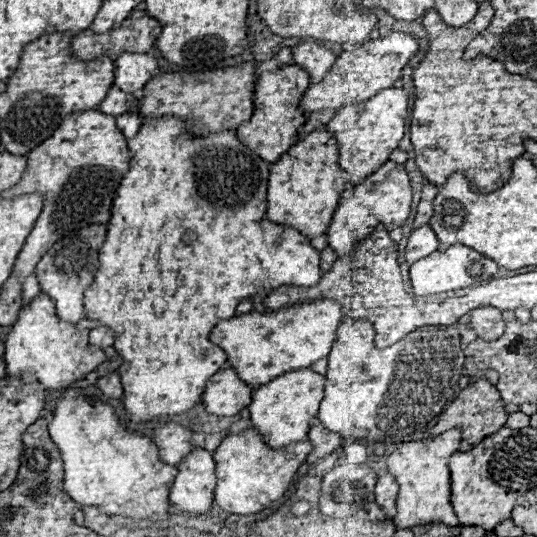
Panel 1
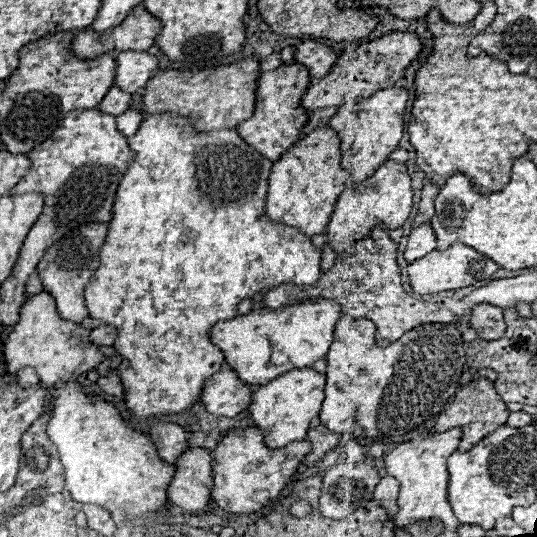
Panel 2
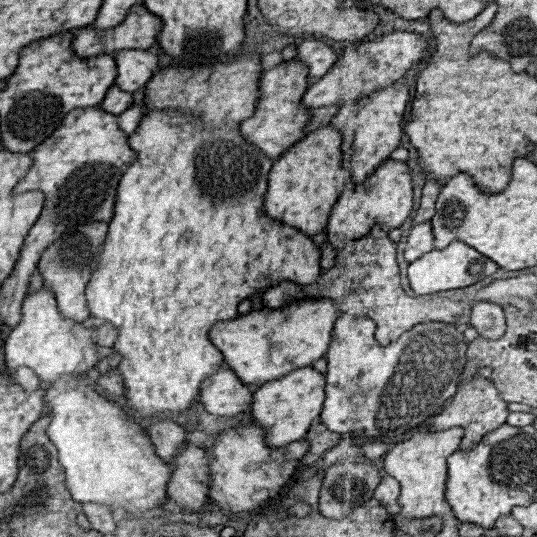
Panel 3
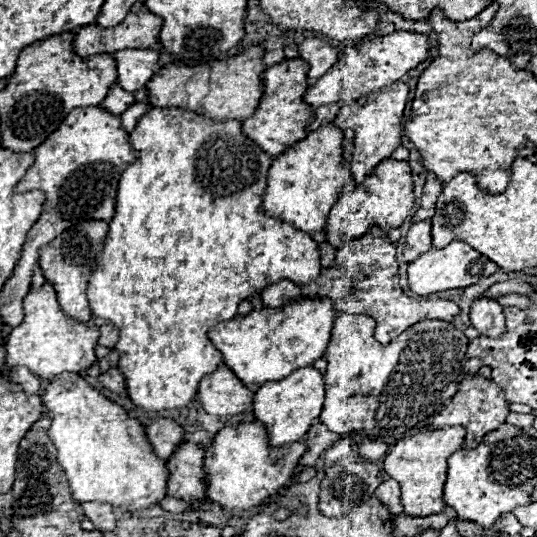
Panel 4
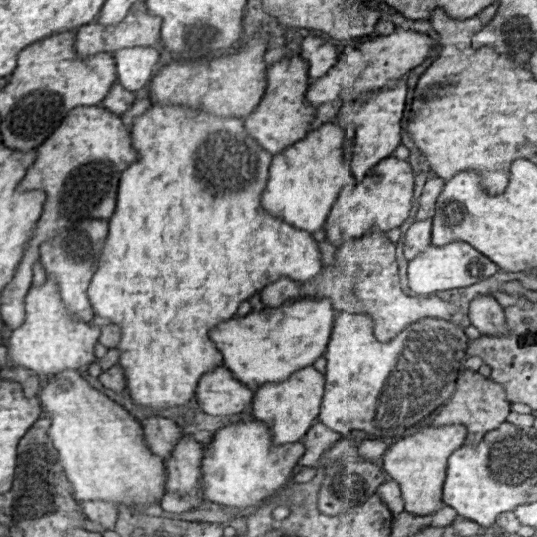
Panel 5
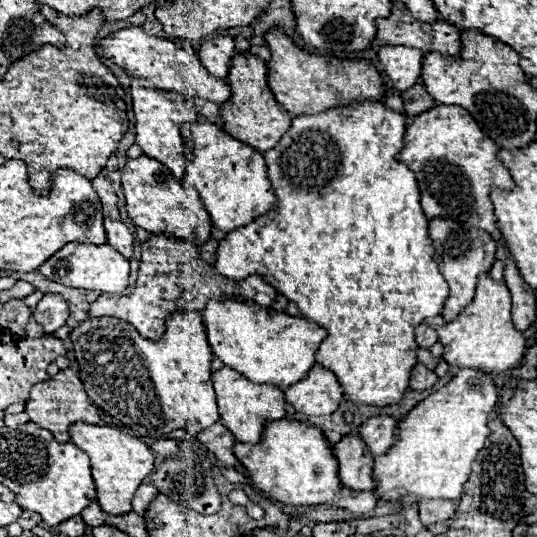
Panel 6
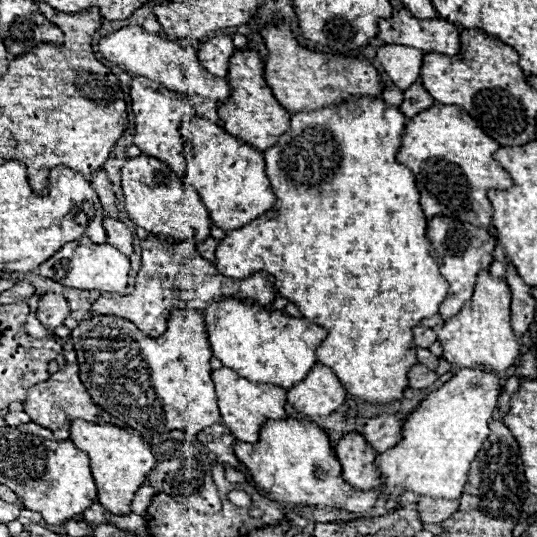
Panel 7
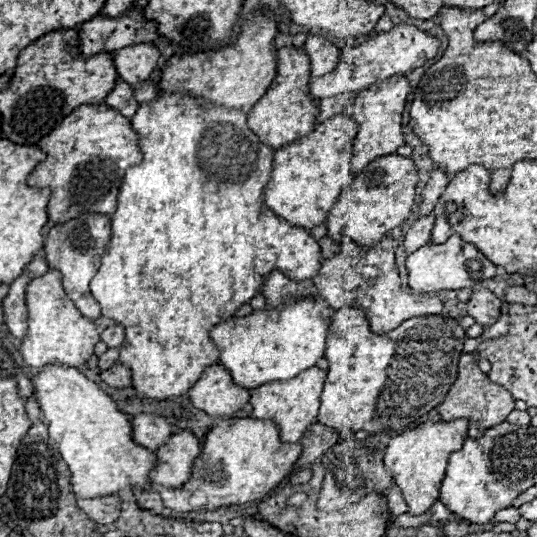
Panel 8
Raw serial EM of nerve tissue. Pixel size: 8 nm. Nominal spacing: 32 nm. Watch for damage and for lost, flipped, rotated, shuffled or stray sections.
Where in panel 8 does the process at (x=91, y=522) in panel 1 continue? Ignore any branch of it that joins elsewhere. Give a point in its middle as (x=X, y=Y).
(x=104, y=510)

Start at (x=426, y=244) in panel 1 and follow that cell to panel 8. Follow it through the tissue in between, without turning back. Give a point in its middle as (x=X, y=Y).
(x=419, y=235)

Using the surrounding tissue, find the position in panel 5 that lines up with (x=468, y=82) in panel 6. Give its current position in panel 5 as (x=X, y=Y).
(x=68, y=82)

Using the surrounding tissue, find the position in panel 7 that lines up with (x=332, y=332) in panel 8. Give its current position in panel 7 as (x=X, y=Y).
(x=204, y=332)

